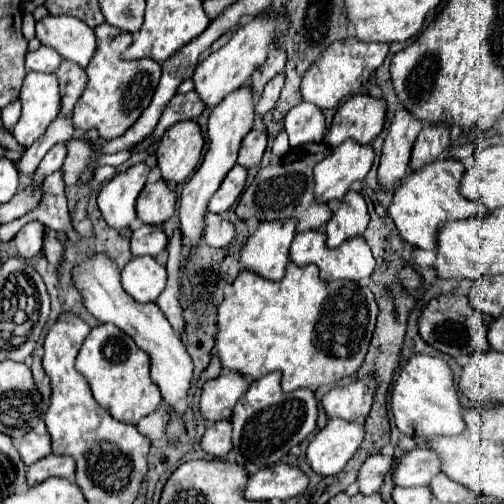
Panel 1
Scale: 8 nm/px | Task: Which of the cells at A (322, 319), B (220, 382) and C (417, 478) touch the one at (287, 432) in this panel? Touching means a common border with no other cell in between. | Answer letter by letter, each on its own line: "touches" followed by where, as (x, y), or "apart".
A: touches (280, 381)
B: touches (239, 399)
C: apart

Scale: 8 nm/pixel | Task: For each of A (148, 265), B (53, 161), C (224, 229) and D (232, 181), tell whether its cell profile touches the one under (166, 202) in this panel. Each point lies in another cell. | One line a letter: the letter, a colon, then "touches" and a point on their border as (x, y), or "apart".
A: apart
B: apart
C: apart
D: apart

